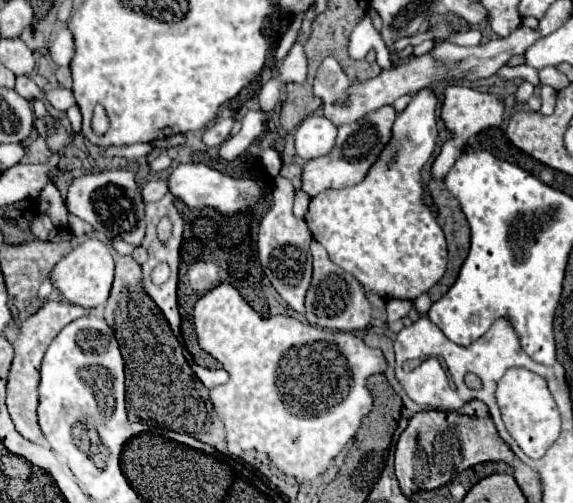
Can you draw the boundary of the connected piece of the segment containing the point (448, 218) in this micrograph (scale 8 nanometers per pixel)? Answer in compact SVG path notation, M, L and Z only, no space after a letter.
M429 181L429 193L435 205L435 219L439 221L439 227L443 229L447 237L447 273L443 279L429 289L429 297L437 301L447 289L455 283L459 269L467 257L469 251L469 223L465 219L465 213L459 207L459 201L449 193L443 181Z

